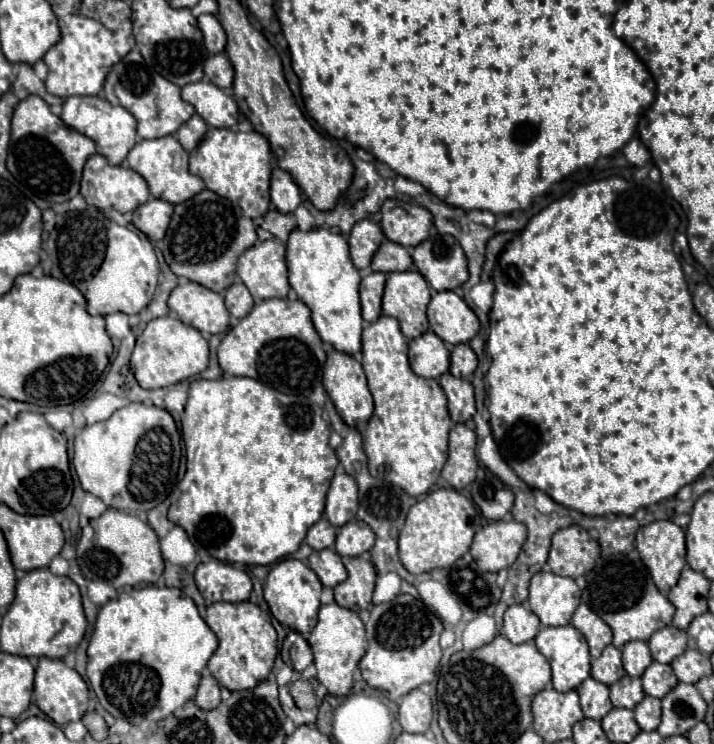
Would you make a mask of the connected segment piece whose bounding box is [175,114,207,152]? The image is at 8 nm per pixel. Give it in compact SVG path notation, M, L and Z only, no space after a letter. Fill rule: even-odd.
M193 114L179 130L177 130L177 140L179 140L179 144L187 150L187 152L191 152L199 142L201 142L201 138L205 136L205 130L207 130L207 124L205 124L205 120L199 116L199 114Z

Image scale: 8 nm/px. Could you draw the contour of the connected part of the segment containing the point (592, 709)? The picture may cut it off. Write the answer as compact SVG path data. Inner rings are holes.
M591 676L577 688L577 694L581 698L581 710L585 714L585 718L593 718L593 720L601 720L611 708L611 700L609 700L609 688L597 680L593 680Z

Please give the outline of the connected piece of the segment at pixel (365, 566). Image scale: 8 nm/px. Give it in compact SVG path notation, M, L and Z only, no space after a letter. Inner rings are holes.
M355 556L343 558L343 564L347 568L347 580L343 584L335 586L335 602L349 610L363 610L371 604L371 594L375 586L375 568L367 558Z

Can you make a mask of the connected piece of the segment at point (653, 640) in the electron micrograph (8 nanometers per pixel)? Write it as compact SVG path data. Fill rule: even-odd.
M665 626L665 628L657 630L647 640L647 644L649 644L653 660L669 664L673 658L677 658L679 654L685 652L685 648L687 648L687 632L679 630L675 626Z

